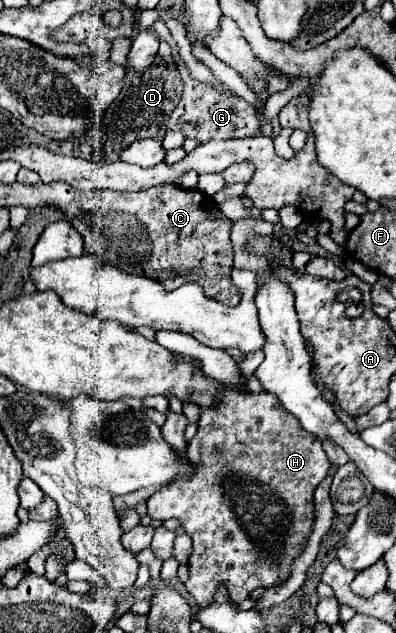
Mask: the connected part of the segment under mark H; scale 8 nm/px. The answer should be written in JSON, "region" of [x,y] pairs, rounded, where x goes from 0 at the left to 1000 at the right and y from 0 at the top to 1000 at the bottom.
{"region":[[[561,619],[556,622],[556,638],[545,645],[510,645],[505,648],[505,664],[500,664],[500,682],[495,689],[475,698],[475,708],[470,708],[470,720],[480,727],[480,736],[485,736],[485,746],[480,752],[460,755],[460,758],[444,758],[434,765],[424,765],[419,771],[399,774],[379,790],[374,790],[374,812],[389,818],[389,821],[424,821],[424,818],[449,818],[470,837],[470,844],[485,850],[490,856],[490,872],[480,875],[475,882],[475,904],[480,904],[480,913],[470,919],[470,932],[490,942],[495,948],[495,957],[500,961],[525,961],[530,954],[540,954],[545,948],[545,935],[551,935],[551,926],[566,926],[571,935],[576,935],[576,945],[586,954],[596,951],[611,951],[631,942],[636,932],[646,929],[687,929],[687,926],[707,926],[717,923],[727,913],[732,913],[732,904],[737,904],[737,891],[742,885],[768,872],[773,859],[778,859],[778,850],[788,844],[788,828],[793,828],[793,774],[798,768],[818,758],[818,752],[828,749],[828,739],[833,739],[833,730],[828,730],[828,720],[813,708],[813,698],[808,692],[788,689],[783,682],[773,682],[768,676],[758,676],[758,667],[707,638],[707,632],[677,619],[657,619],[657,622],[636,622],[636,619]]]}

